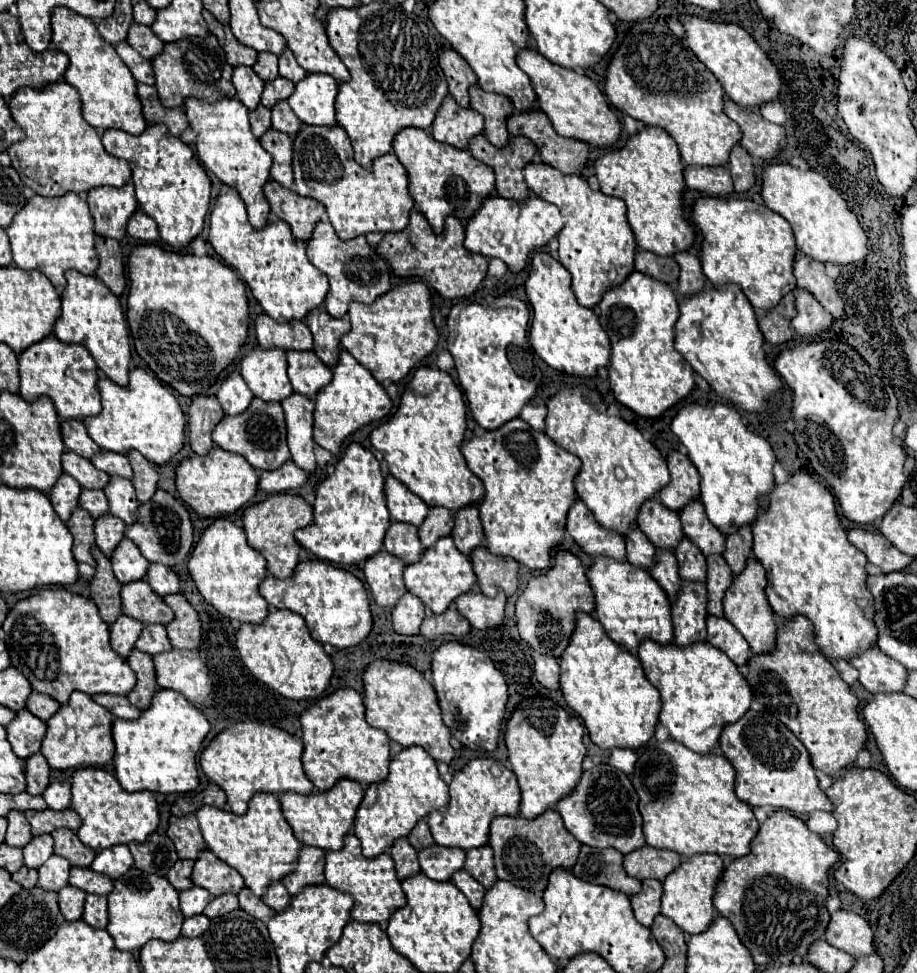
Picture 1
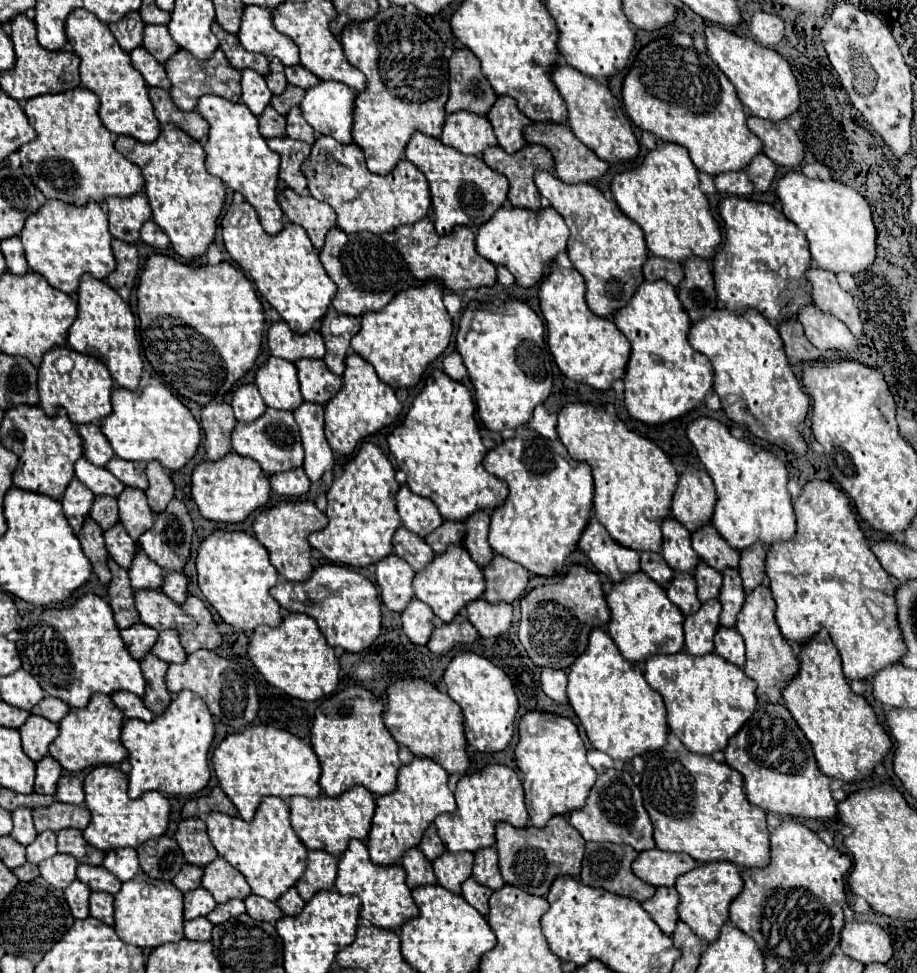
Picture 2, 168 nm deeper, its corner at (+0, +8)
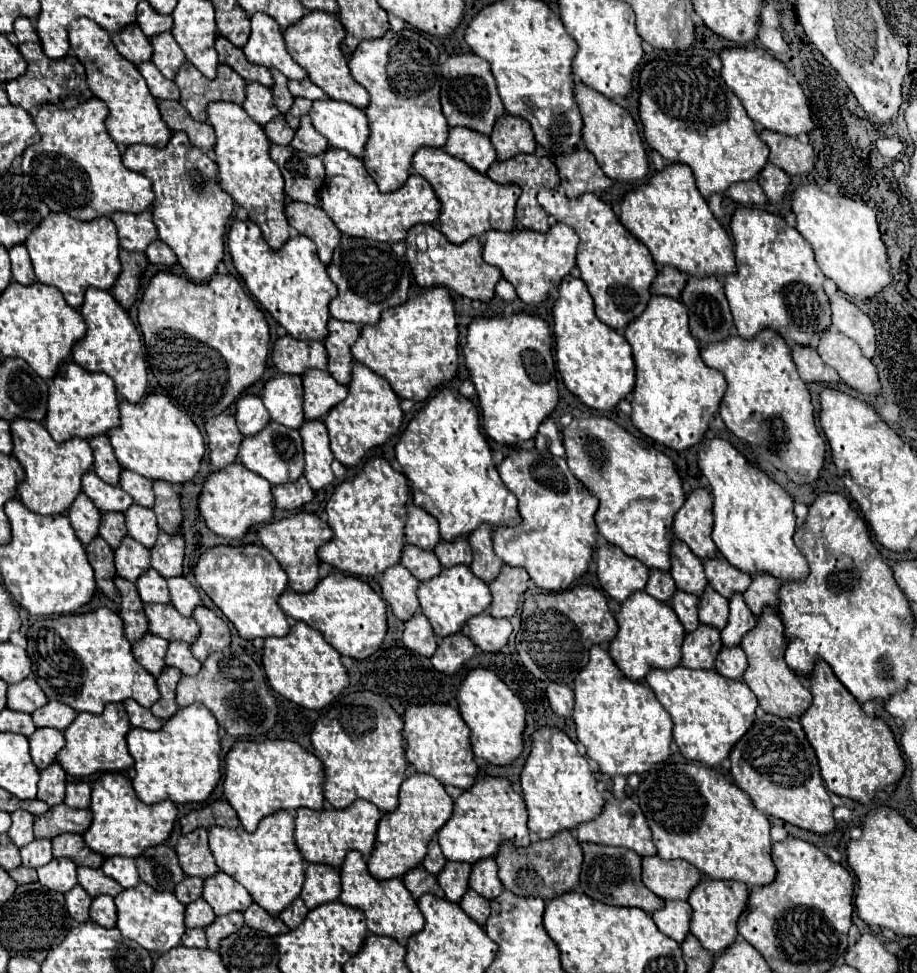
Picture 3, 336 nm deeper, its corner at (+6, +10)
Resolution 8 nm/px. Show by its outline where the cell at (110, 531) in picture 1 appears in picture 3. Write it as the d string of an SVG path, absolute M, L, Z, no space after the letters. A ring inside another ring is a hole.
M125 535L121 539L121 545L113 551L115 555L115 569L117 575L135 581L137 575L145 573L151 563L149 563L149 549L143 547L141 543L137 543L133 537Z

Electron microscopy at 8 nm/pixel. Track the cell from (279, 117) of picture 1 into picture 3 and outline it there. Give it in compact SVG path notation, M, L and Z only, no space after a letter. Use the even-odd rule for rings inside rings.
M307 115L301 117L299 129L295 131L295 137L293 137L291 145L295 149L299 149L299 151L309 153L309 155L319 155L319 153L323 153L329 147L327 145L327 139L321 133L313 131L313 125L309 123L309 117Z

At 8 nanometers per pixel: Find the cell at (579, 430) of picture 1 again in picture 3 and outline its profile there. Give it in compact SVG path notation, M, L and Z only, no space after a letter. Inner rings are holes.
M592 414L591 417L573 417L573 421L563 429L563 447L567 453L567 465L571 473L589 487L599 497L599 509L595 513L595 523L599 533L615 547L627 555L639 559L643 565L669 571L669 543L671 543L671 525L673 515L685 503L685 493L681 489L681 479L675 471L673 461L651 447L647 441L633 437L613 419Z

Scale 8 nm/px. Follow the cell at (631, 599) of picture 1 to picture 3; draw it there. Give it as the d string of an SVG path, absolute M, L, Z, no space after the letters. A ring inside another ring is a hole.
M635 591L621 603L621 609L615 613L615 621L619 631L607 645L607 651L629 679L643 681L645 673L653 667L671 669L679 665L685 629L673 607L653 599L647 591Z

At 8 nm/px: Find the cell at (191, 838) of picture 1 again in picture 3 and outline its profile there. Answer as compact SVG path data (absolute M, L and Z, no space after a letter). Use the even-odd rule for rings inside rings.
M199 827L187 835L181 835L179 843L175 845L175 853L187 875L205 879L219 871L211 851L209 851L209 845L207 845L207 829L205 827Z

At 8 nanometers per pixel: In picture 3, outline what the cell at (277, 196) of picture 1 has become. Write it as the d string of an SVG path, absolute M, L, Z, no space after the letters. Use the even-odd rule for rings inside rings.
M291 201L285 207L285 217L293 229L297 229L301 235L309 237L317 245L317 255L321 263L329 265L333 247L337 247L341 239L341 231L335 227L329 215L325 215L325 211L317 205Z

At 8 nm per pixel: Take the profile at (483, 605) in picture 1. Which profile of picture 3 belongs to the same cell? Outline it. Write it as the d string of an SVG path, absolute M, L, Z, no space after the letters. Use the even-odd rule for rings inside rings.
M489 613L473 615L467 621L467 627L469 627L467 633L471 641L481 651L499 651L511 635L509 619L493 619Z

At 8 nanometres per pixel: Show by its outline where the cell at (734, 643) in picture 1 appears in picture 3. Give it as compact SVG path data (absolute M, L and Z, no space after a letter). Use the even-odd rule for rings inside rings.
M739 645L733 647L721 647L721 651L717 653L715 659L715 669L731 679L743 679L747 667L747 655L745 651L741 651Z

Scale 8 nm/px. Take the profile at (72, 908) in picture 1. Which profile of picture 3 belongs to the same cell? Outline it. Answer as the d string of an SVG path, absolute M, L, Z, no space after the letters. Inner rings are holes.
M75 885L71 891L65 893L65 903L67 903L67 909L71 913L71 917L79 923L85 923L89 919L89 905L91 905L93 897L81 887L81 885Z

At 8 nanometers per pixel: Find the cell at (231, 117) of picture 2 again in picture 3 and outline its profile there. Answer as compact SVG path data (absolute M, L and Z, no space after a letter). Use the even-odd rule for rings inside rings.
M211 101L207 105L207 121L213 125L217 137L217 143L213 147L219 177L217 183L247 211L249 219L261 229L269 247L281 247L281 243L289 239L289 225L283 215L283 177L269 157L269 139L263 127L253 123L253 119L249 119L241 105L229 101Z

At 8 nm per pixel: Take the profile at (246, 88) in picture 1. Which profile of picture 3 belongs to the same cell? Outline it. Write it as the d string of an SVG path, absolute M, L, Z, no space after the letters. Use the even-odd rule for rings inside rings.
M247 83L245 87L245 101L243 101L243 109L247 111L247 115L259 123L265 125L267 121L271 121L273 117L279 115L279 109L273 103L273 95L271 89L267 89L261 83Z

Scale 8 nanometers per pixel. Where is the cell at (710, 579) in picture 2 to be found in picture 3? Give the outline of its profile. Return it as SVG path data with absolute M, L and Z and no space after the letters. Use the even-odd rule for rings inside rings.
M705 587L705 591L699 595L699 621L709 623L713 627L723 627L725 619L729 615L729 603L723 595L719 595L713 587Z

